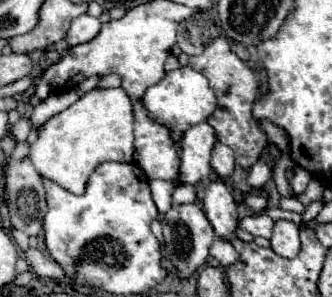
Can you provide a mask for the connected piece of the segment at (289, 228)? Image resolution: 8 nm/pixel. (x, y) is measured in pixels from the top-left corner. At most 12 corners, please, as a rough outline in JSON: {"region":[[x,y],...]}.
{"region":[[278,220],[270,246],[284,258],[300,252],[298,226]]}

